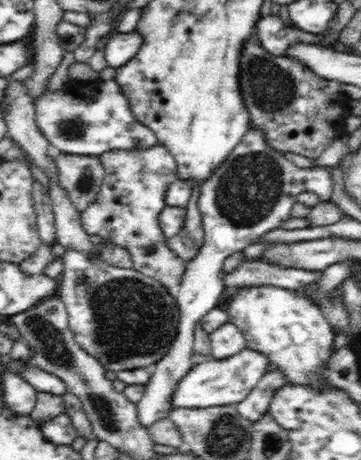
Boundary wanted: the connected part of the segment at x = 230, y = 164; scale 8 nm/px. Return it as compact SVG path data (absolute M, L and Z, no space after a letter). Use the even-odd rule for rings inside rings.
M249 129L239 145L223 161L205 182L199 184L197 207L203 221L203 246L197 256L187 262L182 276L180 291L176 298L179 305L177 336L161 360L155 363L155 372L150 374L145 392L136 403L137 418L143 426L149 426L169 417L171 398L177 383L194 365L194 328L204 314L214 306L221 305L226 289L223 283L223 261L233 252L242 252L256 238L271 229L282 227L290 216L290 210L300 192L311 191L321 200L332 195L333 175L331 167L299 168L284 154L274 150L265 141L262 130Z

